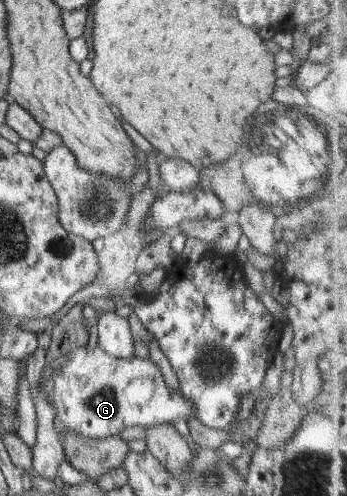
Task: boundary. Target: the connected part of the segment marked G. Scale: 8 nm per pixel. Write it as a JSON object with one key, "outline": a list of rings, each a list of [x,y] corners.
{"outline":[[[88,345],[76,347],[67,353],[67,361],[57,369],[57,373],[53,372],[47,381],[39,381],[37,386],[49,394],[49,400],[55,406],[53,421],[58,435],[63,430],[73,430],[81,436],[105,438],[117,436],[125,427],[133,425],[149,428],[155,424],[172,424],[177,418],[197,417],[193,403],[183,397],[180,389],[173,390],[165,385],[159,366],[149,357],[118,358],[105,353],[99,345],[94,348]]]}

